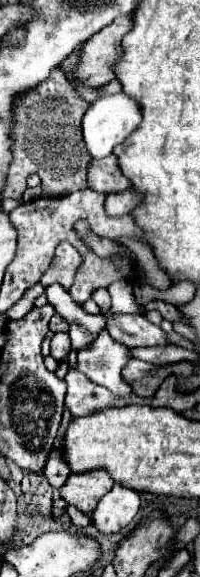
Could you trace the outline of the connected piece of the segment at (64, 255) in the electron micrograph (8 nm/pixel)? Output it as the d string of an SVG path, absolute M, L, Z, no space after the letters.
M61 241L55 249L55 257L51 261L51 267L41 277L41 285L49 287L53 283L61 283L65 289L69 289L73 285L73 277L75 277L79 263L81 263L79 251L71 243Z

